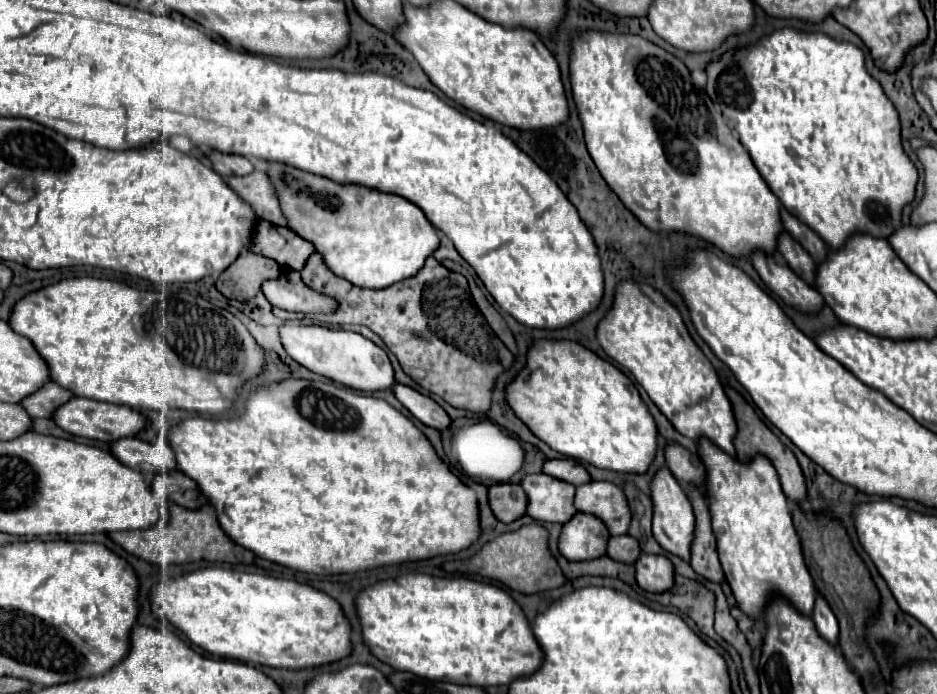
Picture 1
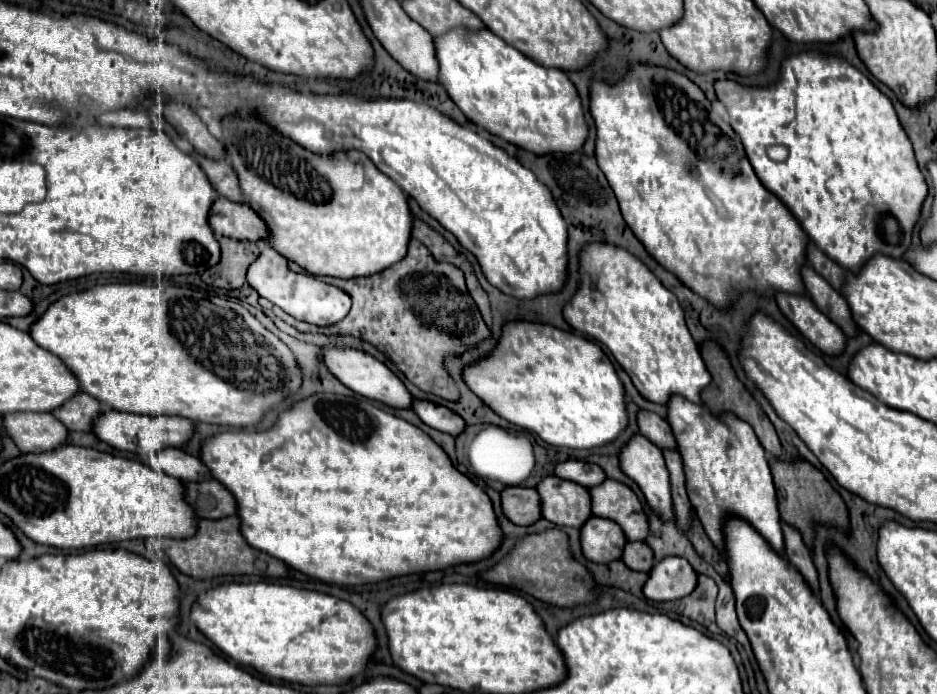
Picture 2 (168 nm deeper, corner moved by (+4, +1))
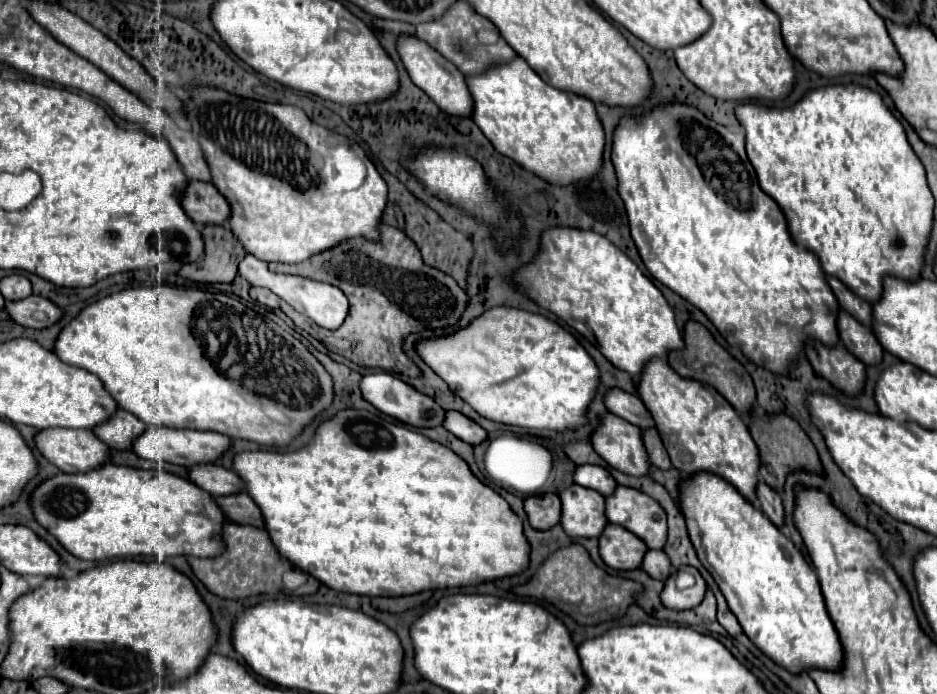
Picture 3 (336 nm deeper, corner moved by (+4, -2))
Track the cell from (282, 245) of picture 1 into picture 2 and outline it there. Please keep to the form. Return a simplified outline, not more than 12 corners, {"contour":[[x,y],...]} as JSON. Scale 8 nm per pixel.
{"contour":[[216,197],[208,225],[216,235],[260,241],[264,221],[250,209]]}

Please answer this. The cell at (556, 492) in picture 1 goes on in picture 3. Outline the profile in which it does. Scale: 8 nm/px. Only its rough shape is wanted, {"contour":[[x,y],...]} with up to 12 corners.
{"contour":[[578,484],[560,492],[560,524],[572,538],[598,538],[604,496]]}

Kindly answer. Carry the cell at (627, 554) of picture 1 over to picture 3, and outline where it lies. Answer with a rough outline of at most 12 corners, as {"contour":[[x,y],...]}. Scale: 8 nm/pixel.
{"contour":[[648,550],[642,566],[648,576],[666,580],[670,576],[668,556]]}

